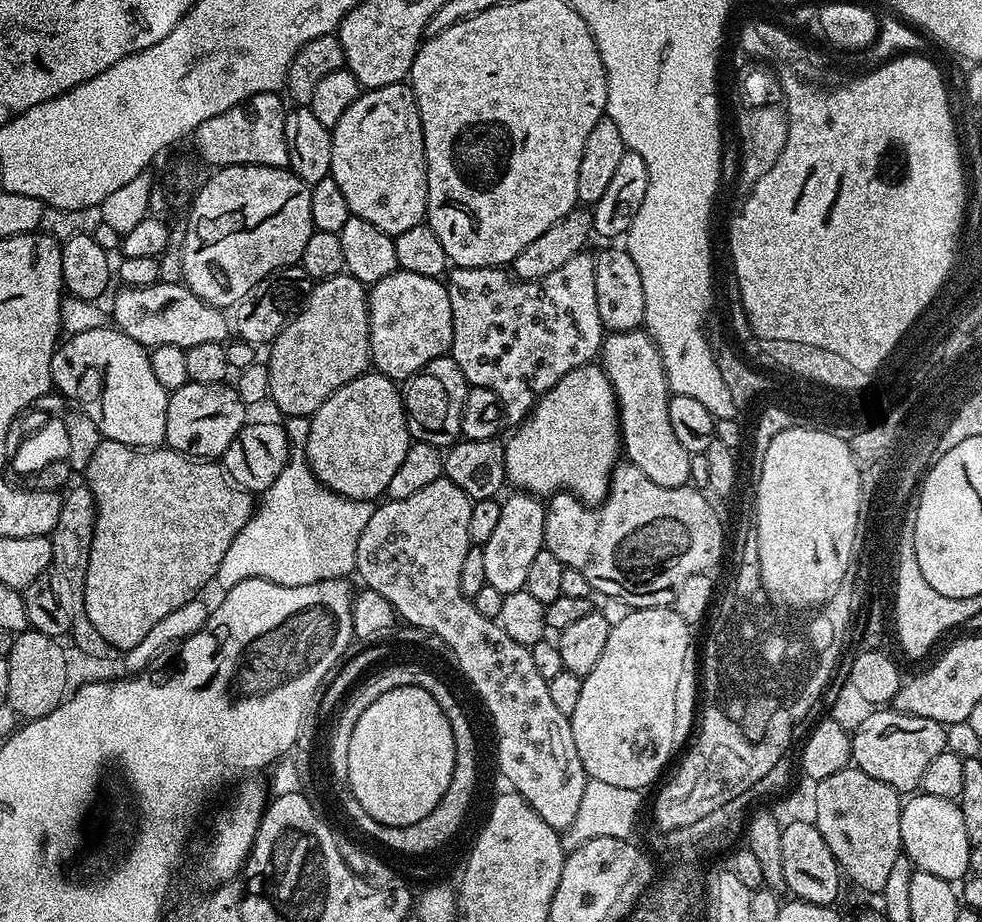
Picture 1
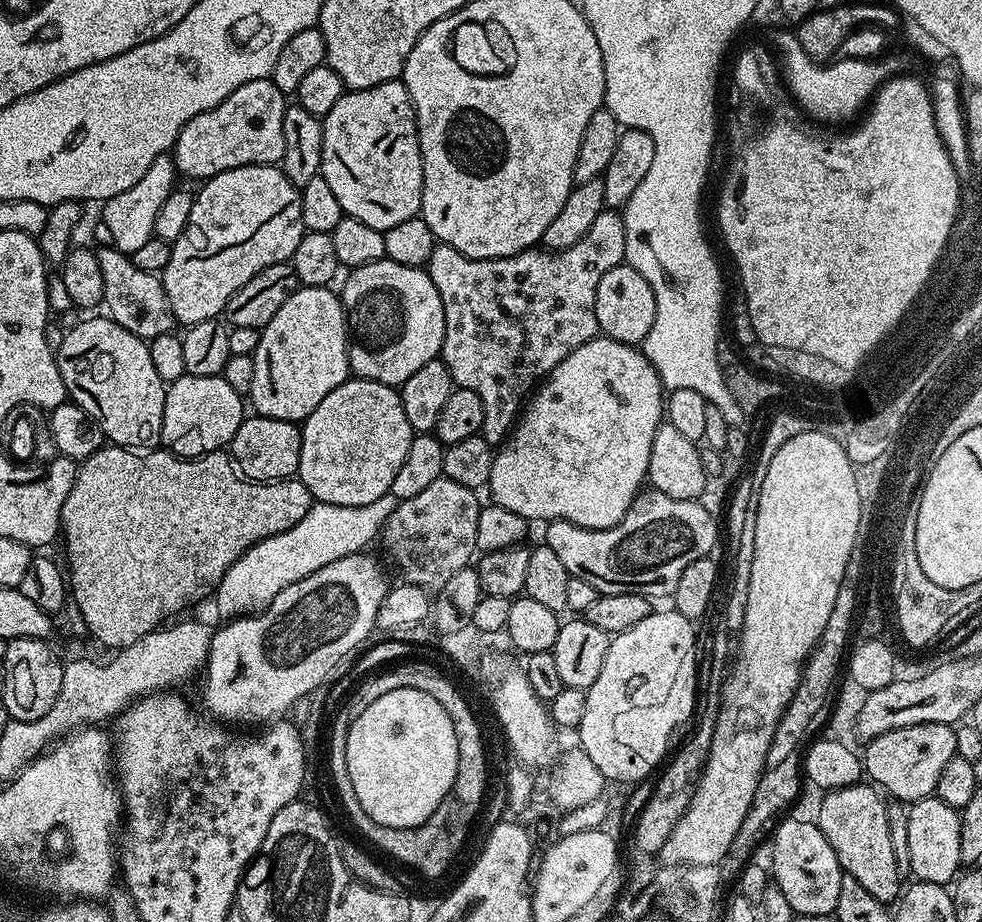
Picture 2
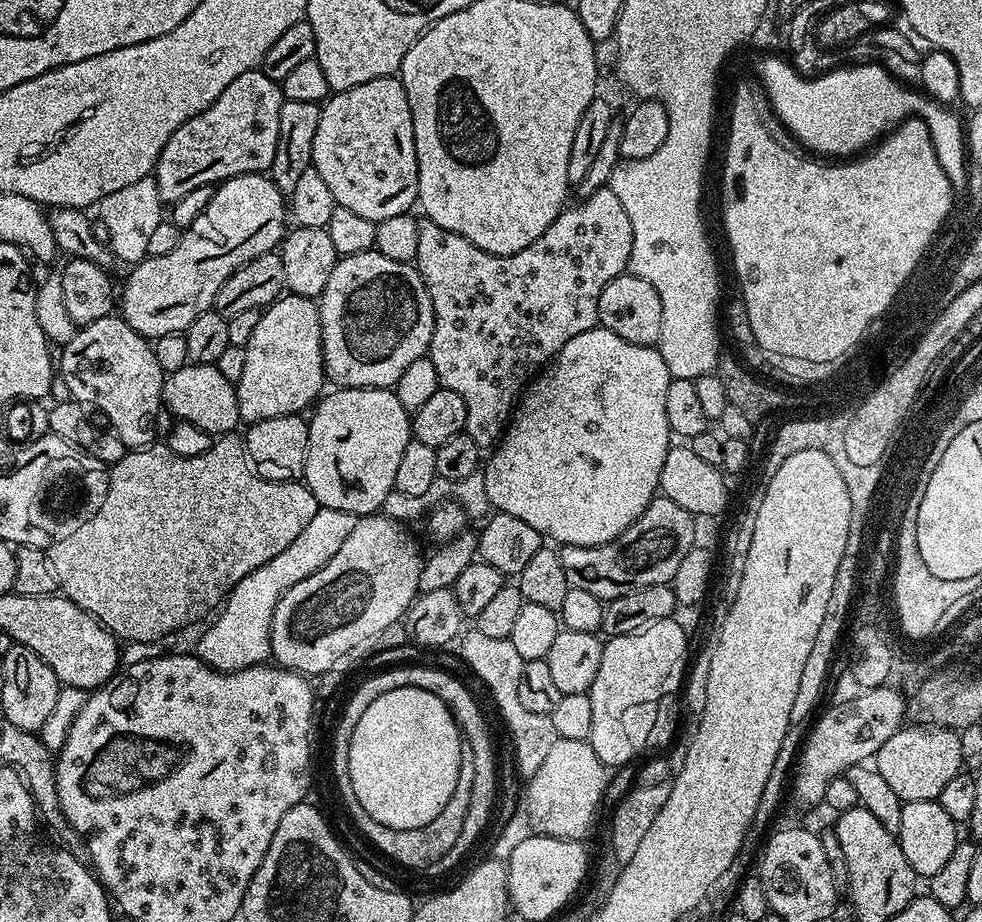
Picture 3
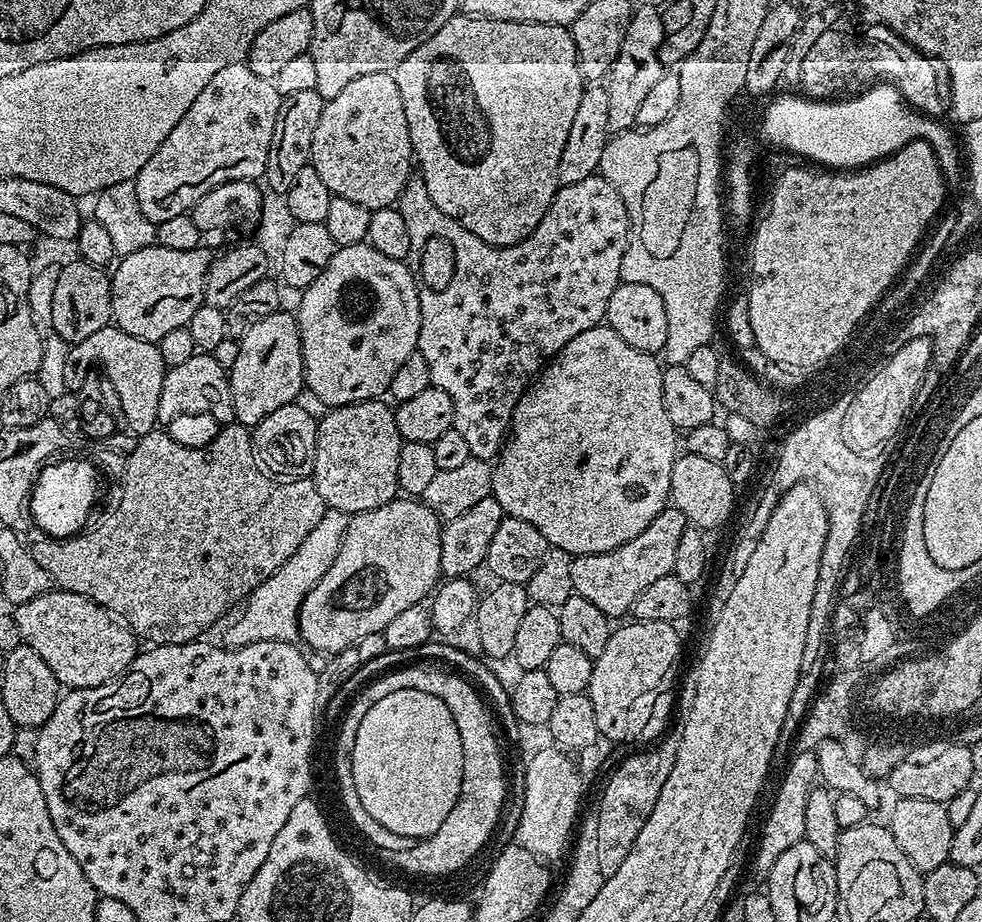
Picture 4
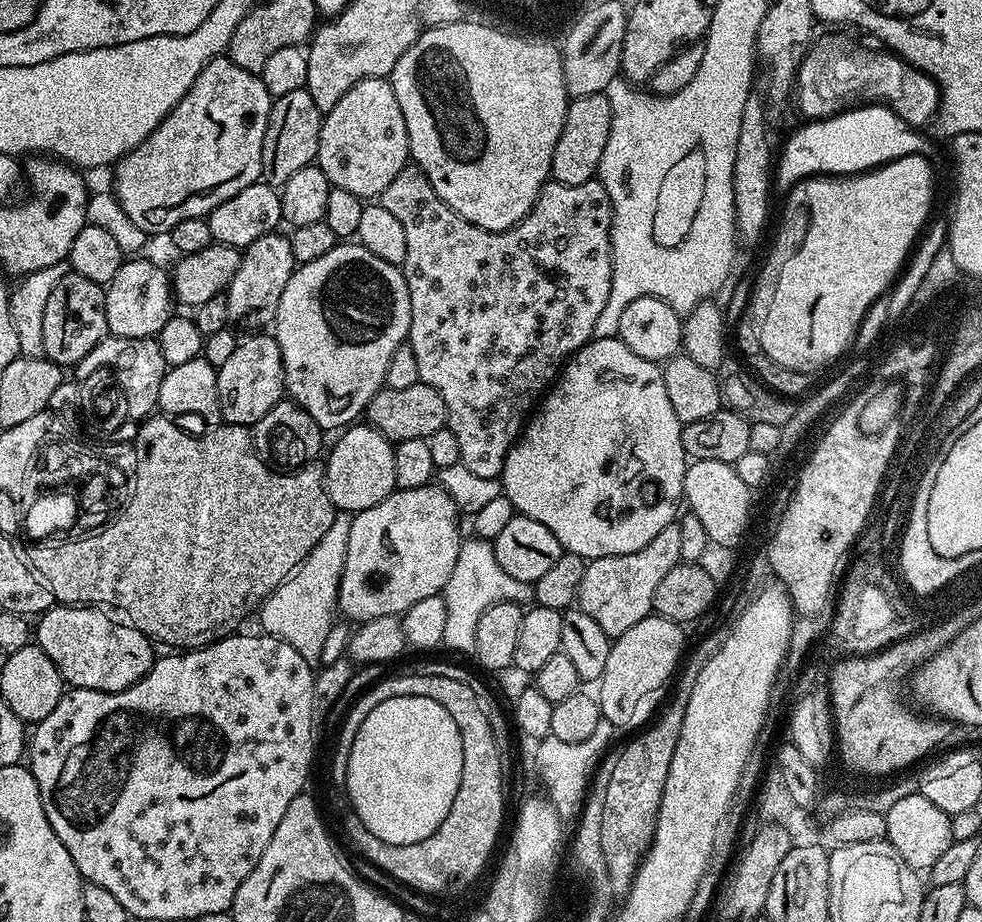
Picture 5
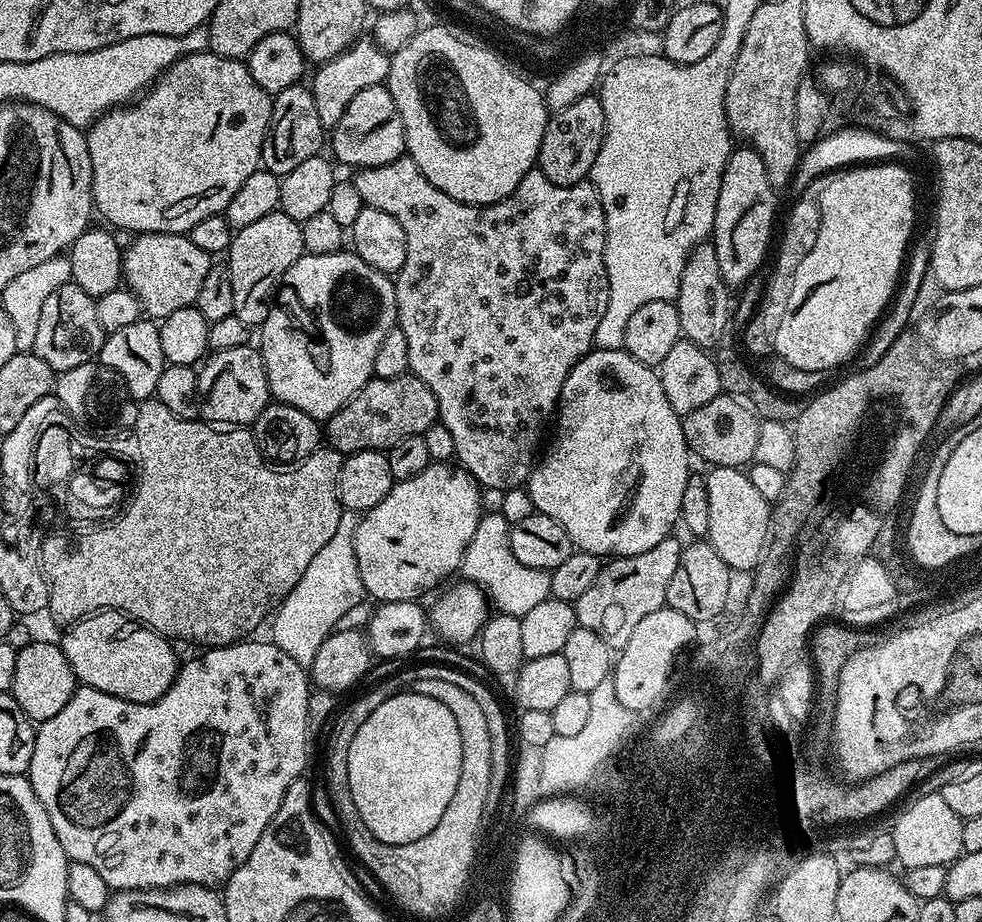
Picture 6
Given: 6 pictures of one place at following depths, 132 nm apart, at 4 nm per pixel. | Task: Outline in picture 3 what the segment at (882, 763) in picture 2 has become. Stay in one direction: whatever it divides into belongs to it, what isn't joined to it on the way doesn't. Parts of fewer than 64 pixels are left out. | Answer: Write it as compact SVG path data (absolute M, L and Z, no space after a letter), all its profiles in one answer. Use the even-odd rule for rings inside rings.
M902 726L876 751L874 766L905 802L939 800L943 788L964 768L960 732L951 728Z

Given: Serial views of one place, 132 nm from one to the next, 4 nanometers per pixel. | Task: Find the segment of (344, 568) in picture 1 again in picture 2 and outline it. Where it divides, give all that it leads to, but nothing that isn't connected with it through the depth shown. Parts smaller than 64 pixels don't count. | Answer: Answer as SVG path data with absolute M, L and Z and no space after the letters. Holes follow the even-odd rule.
M389 494L378 498L378 502L370 502L367 506L330 506L329 504L313 503L311 510L290 530L282 534L274 534L246 550L226 570L218 589L220 596L220 612L224 618L235 618L255 614L271 602L286 586L314 574L314 570L322 570L322 566L330 566L330 562L338 562L338 558L346 558L355 552L365 551L372 539L379 537L384 531L386 518L394 514L397 506L395 496Z

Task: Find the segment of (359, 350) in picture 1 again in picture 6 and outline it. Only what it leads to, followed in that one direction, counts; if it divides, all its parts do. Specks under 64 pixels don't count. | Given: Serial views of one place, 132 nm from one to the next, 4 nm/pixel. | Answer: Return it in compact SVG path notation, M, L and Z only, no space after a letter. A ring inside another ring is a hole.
M255 347L212 352L198 372L200 416L213 426L252 426L270 402L264 360Z

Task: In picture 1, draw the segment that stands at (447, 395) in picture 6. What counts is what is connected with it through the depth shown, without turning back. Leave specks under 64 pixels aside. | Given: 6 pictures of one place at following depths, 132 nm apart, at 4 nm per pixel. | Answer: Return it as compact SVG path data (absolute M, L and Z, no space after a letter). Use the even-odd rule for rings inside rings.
M585 250L574 254L570 262L562 265L562 270L554 270L554 274L546 274L546 278L541 280L518 280L511 271L503 267L498 268L457 268L453 267L446 276L446 287L450 294L450 310L452 311L452 321L454 322L454 334L452 335L452 347L450 355L454 362L458 362L458 370L468 380L469 385L474 388L485 388L494 390L500 399L500 407L504 410L507 423L518 426L524 417L531 412L539 397L549 392L556 383L570 370L580 368L583 364L593 363L601 355L602 345L606 335L606 329L602 318L598 318L598 294L594 291L594 266L596 265L595 255L591 251Z

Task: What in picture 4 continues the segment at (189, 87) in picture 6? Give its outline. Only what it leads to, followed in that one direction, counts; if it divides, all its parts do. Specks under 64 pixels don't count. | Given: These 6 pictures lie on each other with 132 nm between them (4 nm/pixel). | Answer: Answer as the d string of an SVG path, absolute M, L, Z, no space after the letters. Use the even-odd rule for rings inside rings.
M247 63L222 66L222 70L218 70L210 82L206 82L202 94L190 102L190 110L186 110L182 122L178 122L178 126L166 134L166 142L154 150L150 162L146 162L136 176L136 198L142 214L150 223L158 225L166 222L166 218L178 218L191 213L198 198L202 198L202 194L210 194L210 190L220 184L235 180L259 181L266 170L281 99L275 83L258 78L258 74L254 74Z

